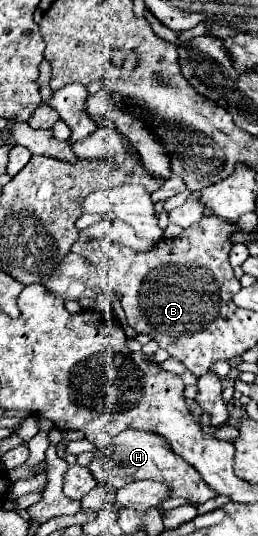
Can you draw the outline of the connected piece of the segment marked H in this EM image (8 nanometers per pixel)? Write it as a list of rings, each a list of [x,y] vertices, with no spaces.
[[[128,429],[120,435],[116,435],[106,449],[96,451],[88,469],[92,471],[92,475],[96,477],[98,483],[110,485],[110,487],[122,487],[132,479],[136,479],[136,481],[138,479],[152,479],[152,481],[164,483],[172,491],[170,497],[182,497],[182,499],[196,503],[196,505],[216,497],[216,491],[212,491],[204,483],[202,475],[186,459],[176,455],[164,437],[150,433],[150,431]]]

